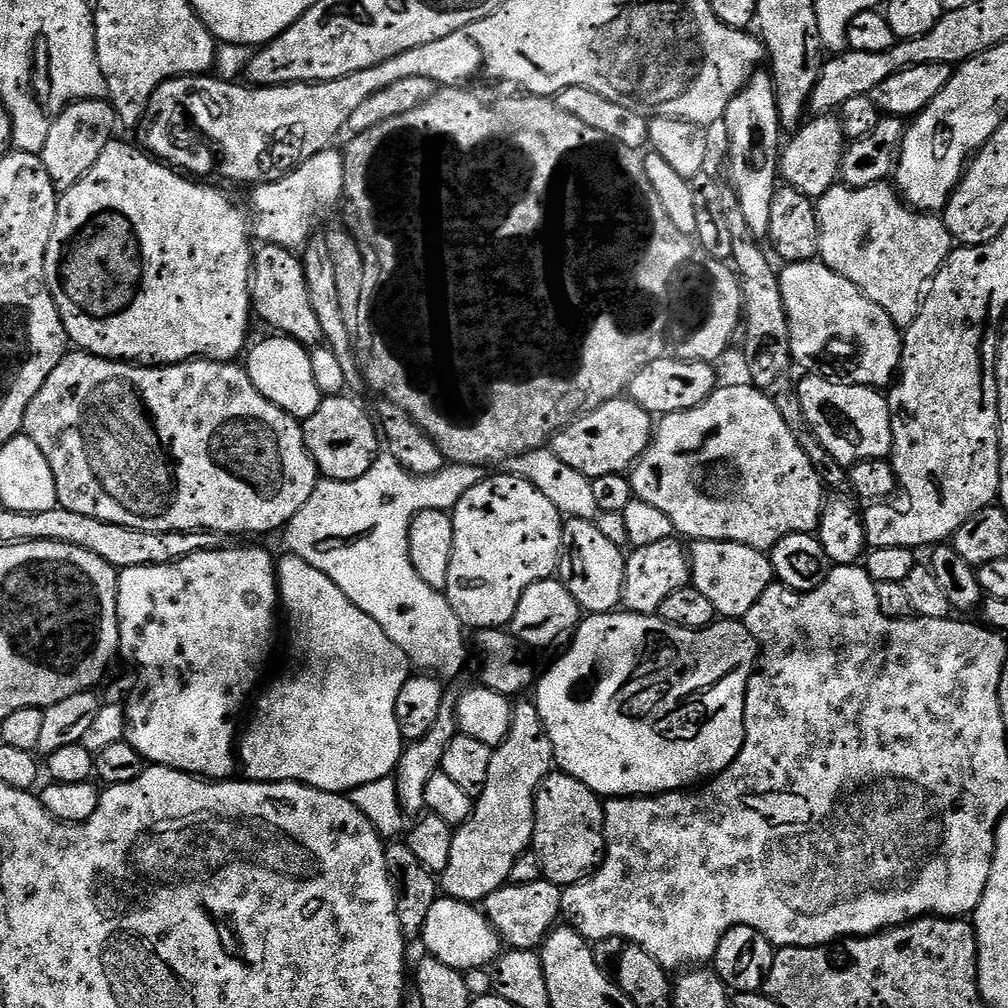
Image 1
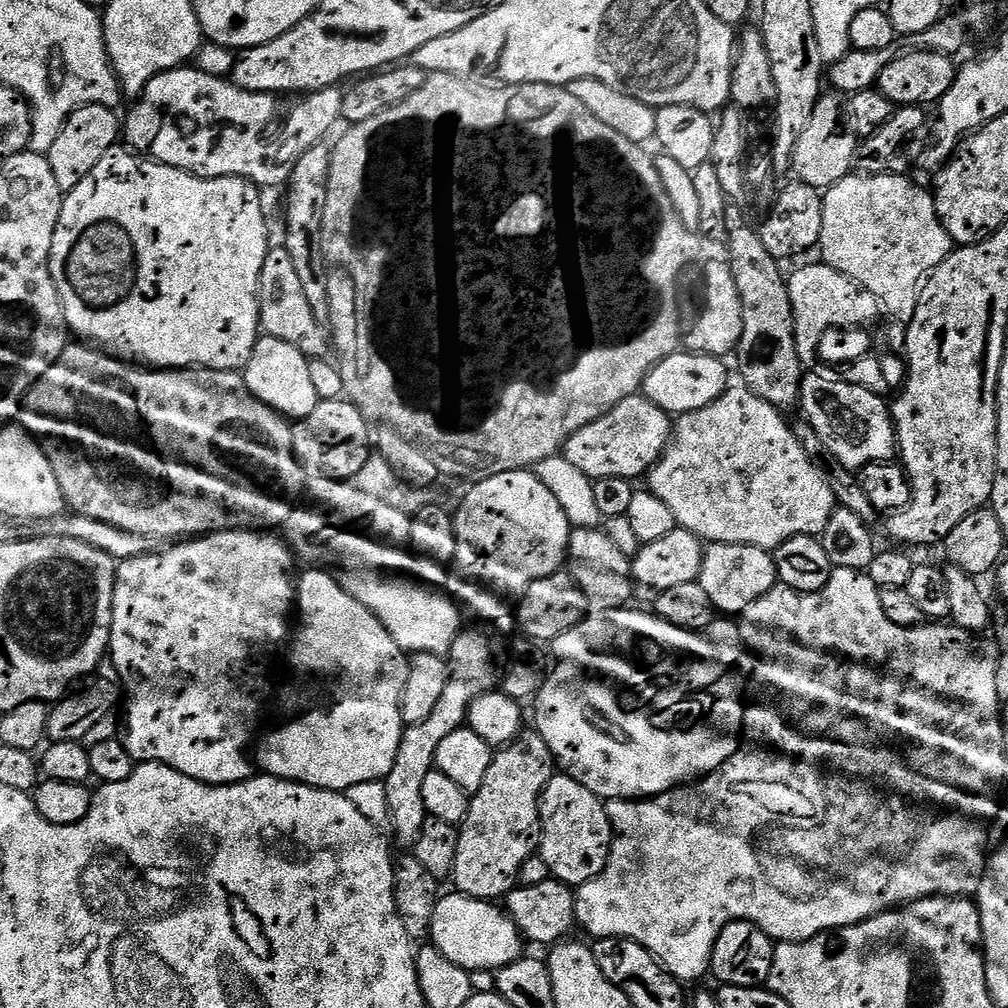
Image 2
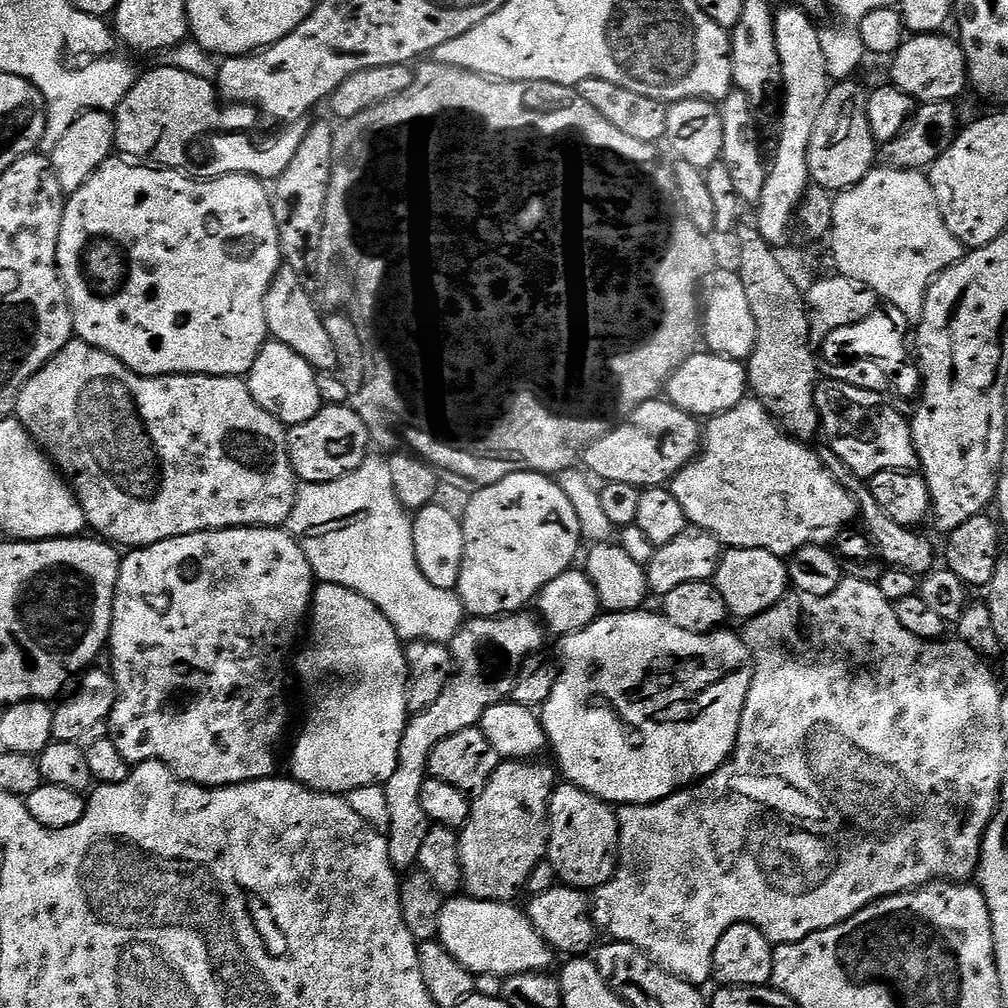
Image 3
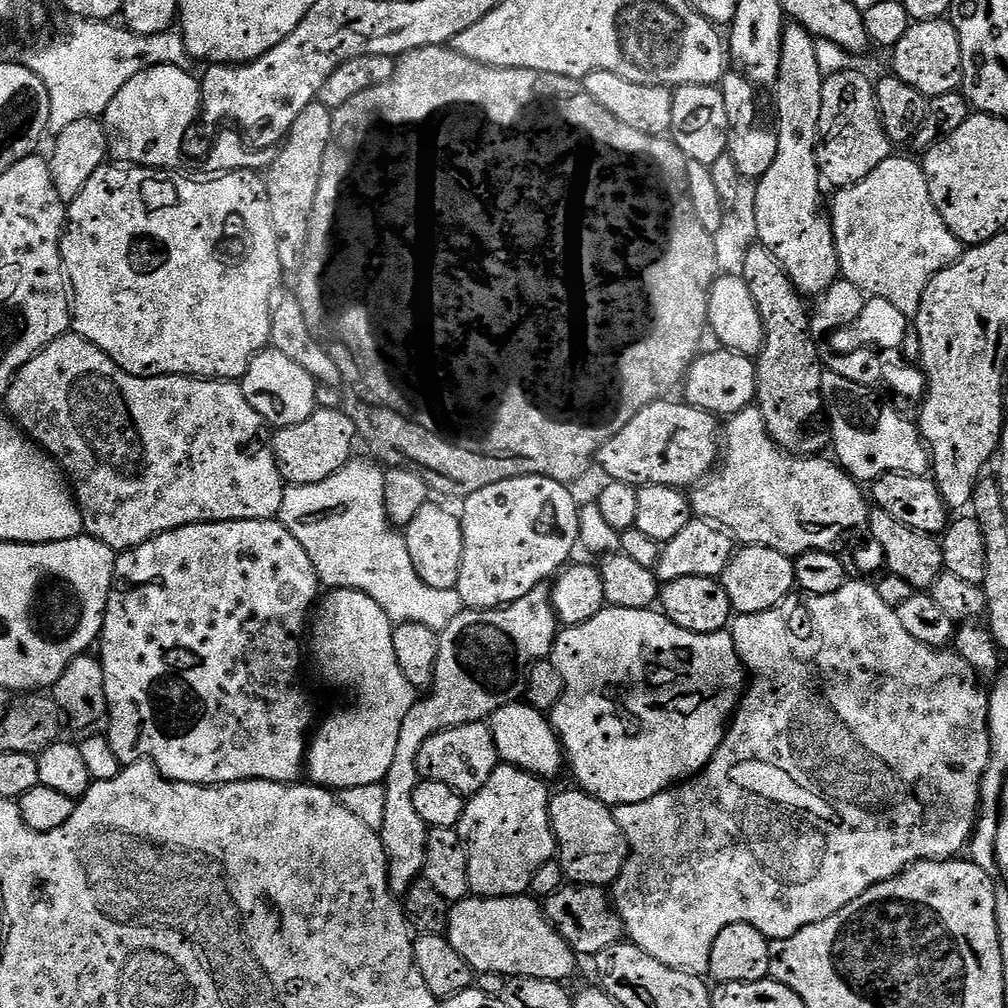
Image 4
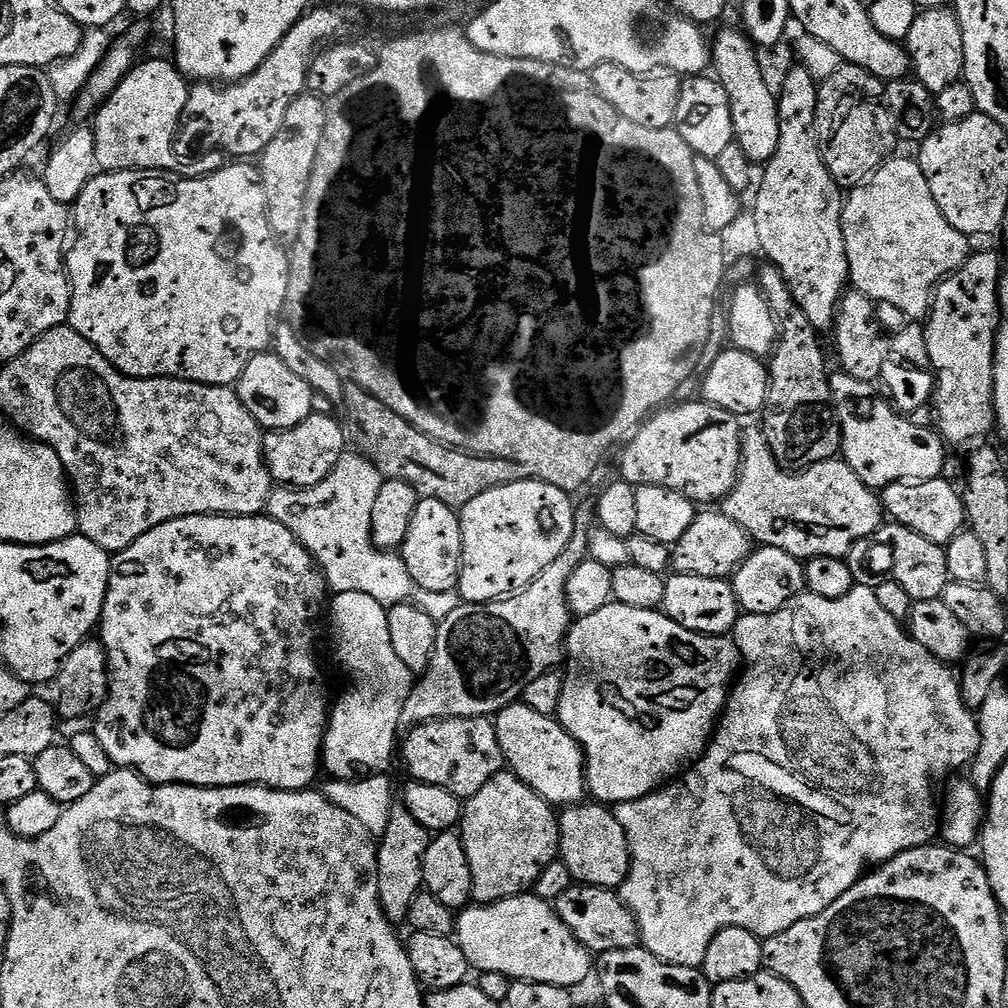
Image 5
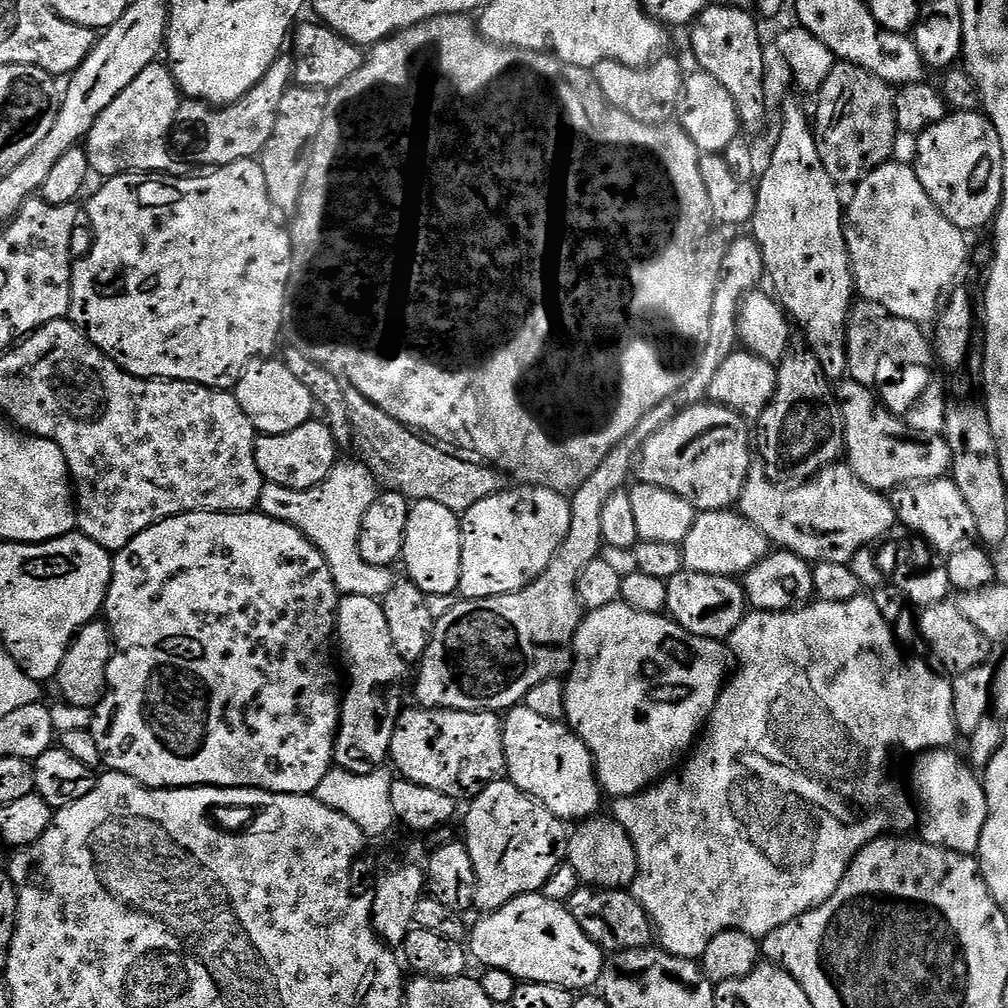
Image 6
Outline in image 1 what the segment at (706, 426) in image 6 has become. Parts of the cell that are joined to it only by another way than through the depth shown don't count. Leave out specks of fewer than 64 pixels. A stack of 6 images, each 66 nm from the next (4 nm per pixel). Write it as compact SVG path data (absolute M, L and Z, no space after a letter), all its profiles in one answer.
M617 398L579 416L560 432L554 433L550 451L560 461L578 470L588 480L602 474L624 474L640 459L654 435L653 417L630 398Z

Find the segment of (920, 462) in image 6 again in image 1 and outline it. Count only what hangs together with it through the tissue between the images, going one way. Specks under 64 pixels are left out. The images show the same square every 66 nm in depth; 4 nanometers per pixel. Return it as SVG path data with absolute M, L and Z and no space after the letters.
M808 376L798 387L806 422L825 450L840 464L851 466L863 460L882 460L892 454L892 419L883 391L839 384L824 376Z

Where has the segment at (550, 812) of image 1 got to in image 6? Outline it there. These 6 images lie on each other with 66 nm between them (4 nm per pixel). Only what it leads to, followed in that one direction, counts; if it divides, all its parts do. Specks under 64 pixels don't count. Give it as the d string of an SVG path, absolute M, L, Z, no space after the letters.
M589 818L575 825L568 837L568 859L566 863L574 866L581 885L593 888L631 889L632 883L640 873L638 854L634 850L634 842L624 827L615 820Z

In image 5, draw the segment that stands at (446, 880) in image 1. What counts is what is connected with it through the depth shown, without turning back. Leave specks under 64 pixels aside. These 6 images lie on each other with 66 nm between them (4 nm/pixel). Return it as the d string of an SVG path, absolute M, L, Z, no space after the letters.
M502 770L478 794L464 804L458 835L464 844L466 858L472 871L472 898L477 905L496 904L511 896L523 896L536 887L538 878L560 855L560 822L558 812L544 797L539 796L526 782L522 782L511 770Z

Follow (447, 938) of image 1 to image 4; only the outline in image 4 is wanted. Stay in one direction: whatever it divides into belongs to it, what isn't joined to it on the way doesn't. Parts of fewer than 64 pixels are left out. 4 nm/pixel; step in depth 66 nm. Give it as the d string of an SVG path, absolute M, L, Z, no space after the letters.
M531 895L503 896L502 898L469 898L458 900L451 905L448 913L448 941L466 958L466 962L477 973L497 972L499 976L511 978L546 978L568 982L576 972L578 957L572 947L558 934L558 930L544 915L543 907Z

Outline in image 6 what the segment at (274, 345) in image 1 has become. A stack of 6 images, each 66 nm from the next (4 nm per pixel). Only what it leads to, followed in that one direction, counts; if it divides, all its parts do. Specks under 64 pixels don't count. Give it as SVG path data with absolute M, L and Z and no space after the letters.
M261 358L248 364L236 384L234 395L257 433L266 436L286 434L314 416L314 401L310 390L302 386L302 382L298 382L298 378L294 378L287 366L276 358Z

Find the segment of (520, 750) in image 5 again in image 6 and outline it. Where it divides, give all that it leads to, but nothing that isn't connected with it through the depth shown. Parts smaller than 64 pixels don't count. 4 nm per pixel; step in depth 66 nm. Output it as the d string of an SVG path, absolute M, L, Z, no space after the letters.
M517 706L508 709L506 715L503 717L504 722L504 766L506 769L507 779L511 780L513 784L518 785L523 792L535 796L536 799L541 800L559 820L565 822L583 822L589 818L595 817L596 812L600 808L600 796L602 797L602 789L600 781L596 778L596 766L592 759L592 752L581 742L580 737L568 727L567 723L559 720L551 720L550 718L542 718L542 714L534 714L534 710L530 710L527 706Z

